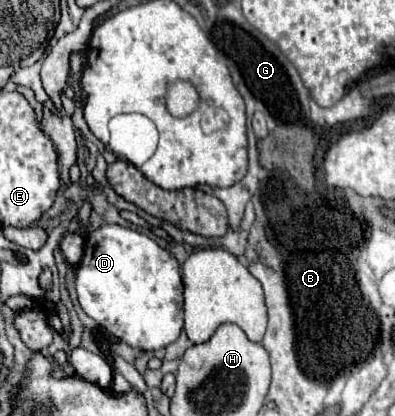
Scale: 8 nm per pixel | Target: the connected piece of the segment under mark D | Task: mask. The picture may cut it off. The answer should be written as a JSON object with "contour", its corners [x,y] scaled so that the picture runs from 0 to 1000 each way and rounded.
{"contour":[[[256,541],[251,550],[230,555],[215,575],[215,608],[210,608],[210,623],[195,642],[195,661],[190,661],[190,695],[195,695],[195,714],[200,714],[200,733],[205,743],[235,767],[246,772],[251,786],[261,786],[276,805],[296,810],[301,820],[342,834],[342,839],[362,839],[362,844],[397,844],[397,839],[413,839],[423,834],[428,825],[448,820],[458,791],[463,791],[463,709],[453,704],[463,695],[463,666],[458,666],[458,642],[453,642],[453,627],[438,618],[438,608],[418,603],[413,594],[403,594],[382,570],[352,560],[352,555],[337,555],[327,546],[306,546],[306,541]]]}

